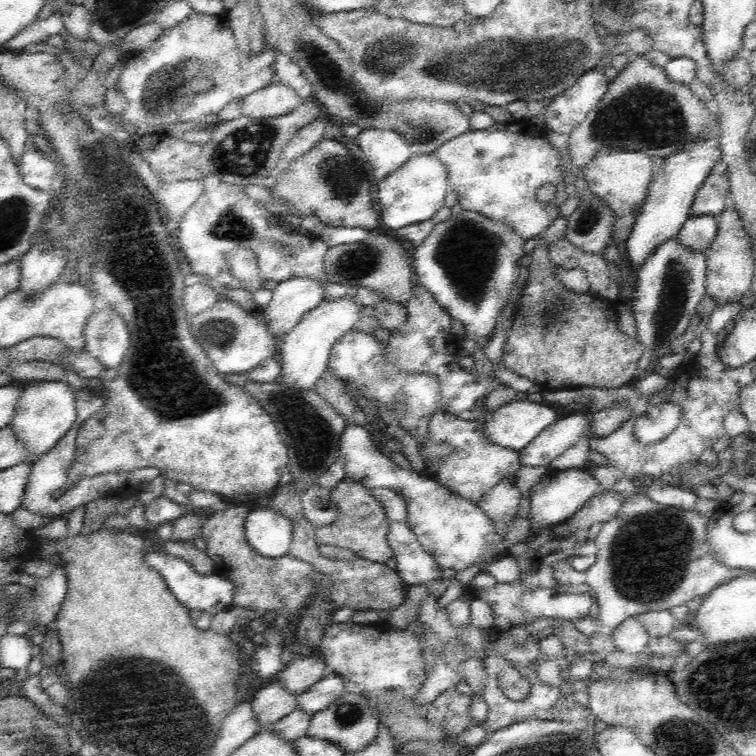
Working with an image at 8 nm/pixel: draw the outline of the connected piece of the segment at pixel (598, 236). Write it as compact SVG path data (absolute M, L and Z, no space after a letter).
M587 188L579 194L578 206L567 219L568 241L583 251L598 252L610 244L617 218L614 209Z

